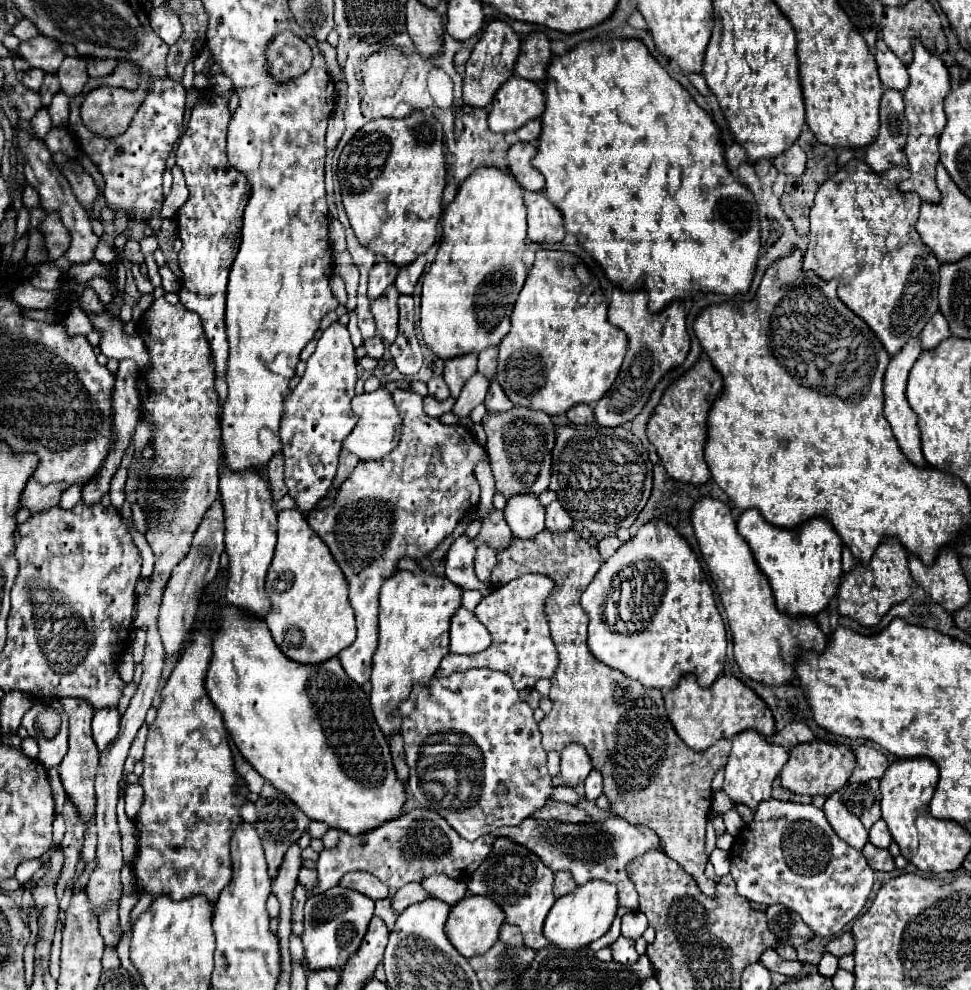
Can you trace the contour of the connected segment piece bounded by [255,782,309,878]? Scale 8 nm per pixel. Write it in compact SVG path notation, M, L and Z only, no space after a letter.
M265 782L261 794L259 794L259 800L255 802L257 806L257 814L259 814L259 820L257 820L257 832L261 836L261 842L263 842L263 850L265 850L265 858L267 858L267 864L269 864L269 876L275 878L277 874L277 868L285 856L285 850L299 840L299 836L303 834L303 830L307 828L309 824L309 818L279 790L275 790L269 782Z

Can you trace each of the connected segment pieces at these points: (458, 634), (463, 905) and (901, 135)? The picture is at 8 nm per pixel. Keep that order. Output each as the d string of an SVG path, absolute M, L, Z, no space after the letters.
M463 606L451 618L451 652L453 654L477 654L491 642L489 630L477 622L477 616Z
M467 894L463 900L451 906L449 918L445 922L445 934L461 956L473 958L485 954L497 942L497 932L503 922L505 922L505 914L495 902L489 902L489 898Z
M887 88L881 98L881 128L877 138L865 146L865 162L875 172L885 172L893 166L907 166L905 156L907 122L903 116L903 98L899 90Z

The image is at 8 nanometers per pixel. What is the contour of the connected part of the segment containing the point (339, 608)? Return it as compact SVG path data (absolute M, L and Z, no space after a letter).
M297 508L279 512L279 538L273 562L267 572L265 592L271 600L271 610L265 616L265 622L273 634L273 640L287 658L303 664L319 664L325 662L327 658L337 656L343 648L347 648L355 640L355 618L347 600L345 576L341 574L341 568L333 560L329 548L309 528L305 516Z

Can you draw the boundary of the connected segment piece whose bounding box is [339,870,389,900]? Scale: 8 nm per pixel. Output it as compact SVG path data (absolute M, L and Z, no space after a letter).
M347 872L341 880L339 880L339 886L343 888L349 888L349 890L355 890L355 892L361 892L373 900L377 898L387 898L387 886L373 874L369 872Z

